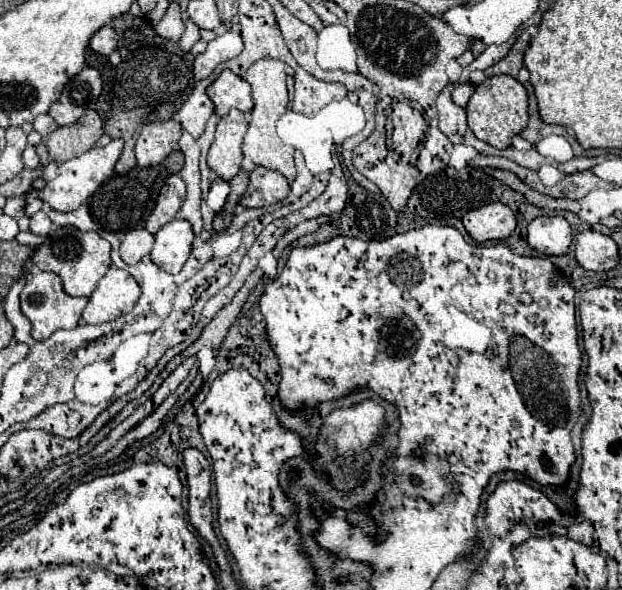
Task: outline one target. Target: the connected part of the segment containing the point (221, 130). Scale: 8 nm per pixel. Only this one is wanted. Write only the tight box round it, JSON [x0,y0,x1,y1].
[207,110,249,180]

